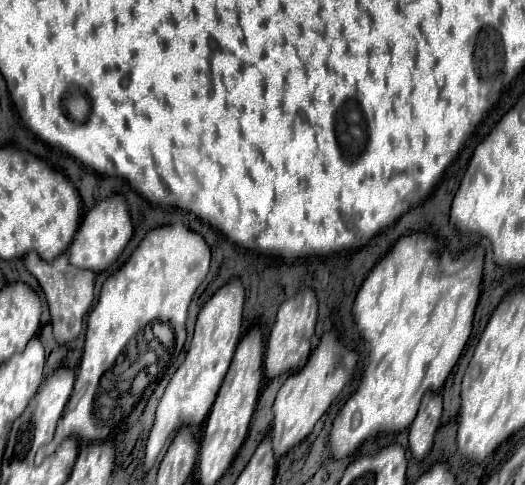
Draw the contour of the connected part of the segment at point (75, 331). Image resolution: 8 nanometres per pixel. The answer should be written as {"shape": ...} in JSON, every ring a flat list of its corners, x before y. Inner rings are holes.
{"shape":[[32,250,30,254,26,254,24,264,26,264,28,272,40,282,40,286,46,294,46,300,50,306,50,316,52,316,54,338,60,344,74,340,82,330,82,318,86,316,86,312,90,310,90,304,94,300,94,276,96,276,96,272,70,266,66,252,60,254,58,258,54,258,54,262,42,262,42,258,38,258,38,254,34,254,34,250]]}

